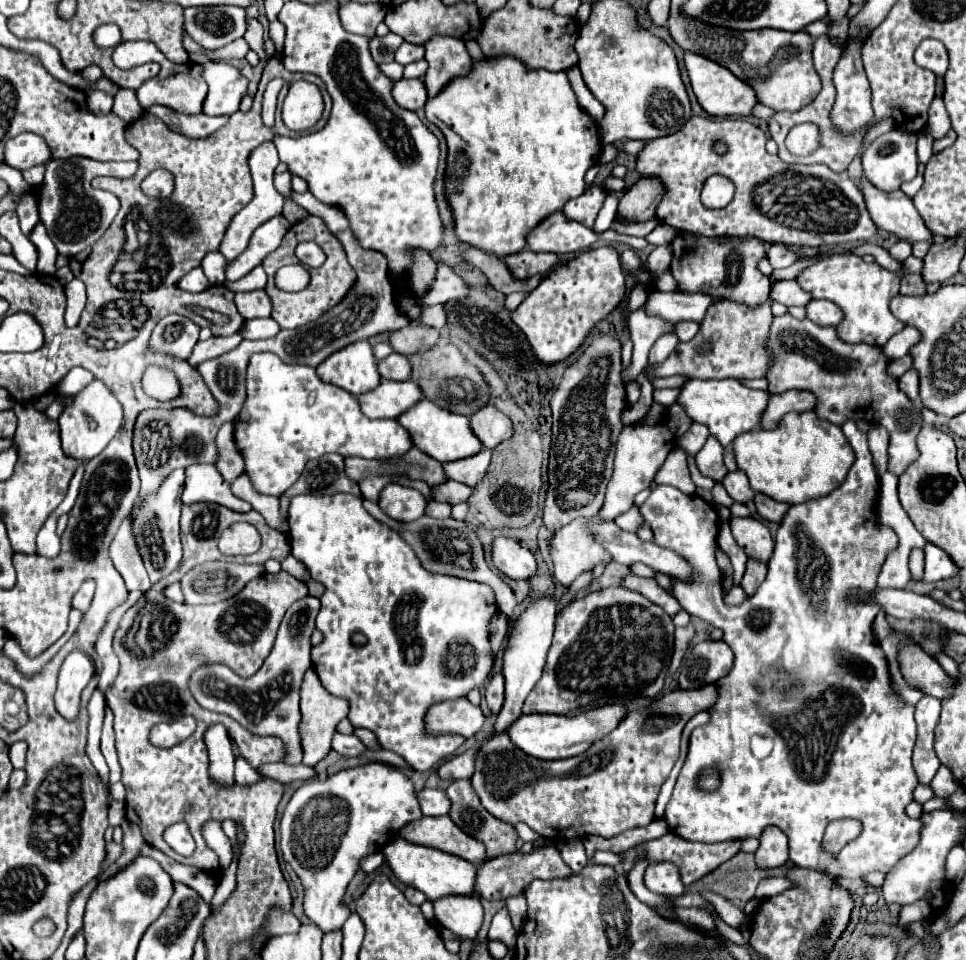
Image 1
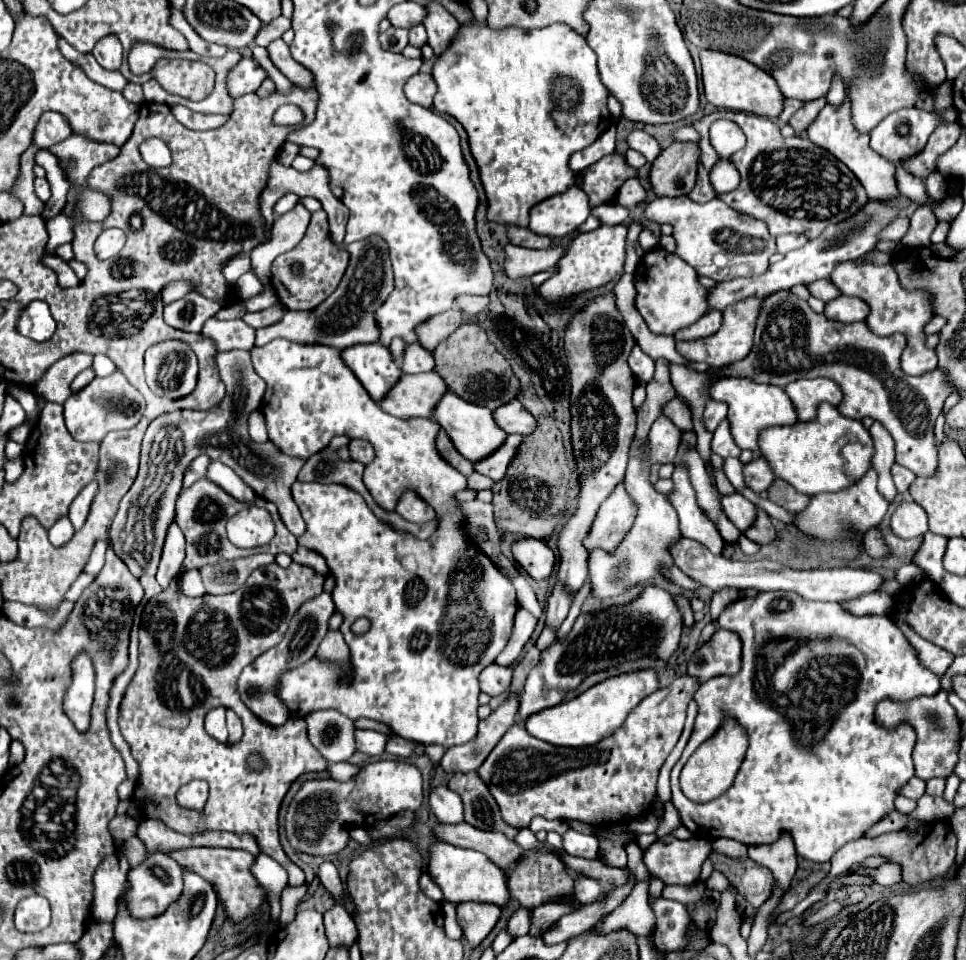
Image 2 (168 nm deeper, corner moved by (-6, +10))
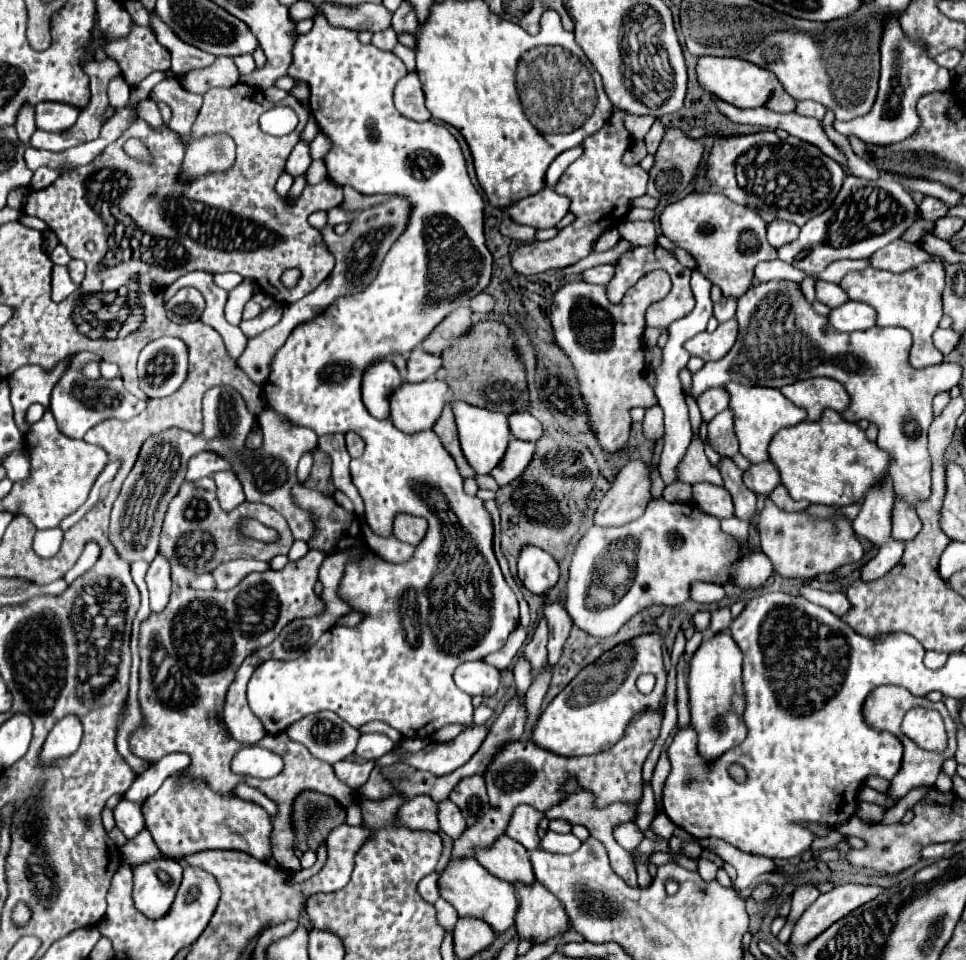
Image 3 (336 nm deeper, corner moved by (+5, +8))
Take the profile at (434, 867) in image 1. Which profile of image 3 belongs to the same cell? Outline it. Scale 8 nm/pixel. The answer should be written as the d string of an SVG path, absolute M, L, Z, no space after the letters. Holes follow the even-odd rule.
M474 858L452 860L440 872L438 886L440 886L440 896L456 908L458 916L484 918L492 926L494 932L504 932L514 924L514 914L516 914L516 908L518 908L514 886L510 882L494 878Z

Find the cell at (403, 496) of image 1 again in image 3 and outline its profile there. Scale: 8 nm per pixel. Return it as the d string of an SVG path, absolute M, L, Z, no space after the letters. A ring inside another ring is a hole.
M398 514L394 518L394 530L392 534L402 540L402 542L410 542L410 544L418 544L424 534L426 534L426 520L418 518L418 516L410 516L410 514Z

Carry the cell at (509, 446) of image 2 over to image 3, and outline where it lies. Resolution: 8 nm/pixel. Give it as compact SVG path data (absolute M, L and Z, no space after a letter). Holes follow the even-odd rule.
M512 438L512 442L508 444L508 454L504 454L504 462L500 462L500 466L496 466L496 470L492 470L490 476L500 486L512 482L514 478L518 478L524 472L532 454L534 454L534 444L532 442Z

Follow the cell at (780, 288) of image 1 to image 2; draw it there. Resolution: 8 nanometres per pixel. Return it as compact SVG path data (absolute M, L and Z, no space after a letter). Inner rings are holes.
M815 280L815 284L807 284L807 288L811 290L811 294L823 302L835 300L837 296L841 296L841 290L831 282L831 280Z

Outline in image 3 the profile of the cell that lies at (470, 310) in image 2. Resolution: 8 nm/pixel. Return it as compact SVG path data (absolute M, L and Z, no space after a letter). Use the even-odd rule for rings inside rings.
M482 292L482 294L478 294L476 298L472 298L470 308L474 310L474 314L486 314L486 312L490 312L490 310L494 308L494 298Z

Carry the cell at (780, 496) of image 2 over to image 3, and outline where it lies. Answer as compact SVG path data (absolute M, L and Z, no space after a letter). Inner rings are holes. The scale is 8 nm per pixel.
M782 484L776 486L776 490L772 490L772 494L768 494L768 498L770 498L780 510L786 510L786 512L800 512L800 510L804 510L804 508L810 506L810 502L804 502L804 500L796 502L796 500L792 500Z

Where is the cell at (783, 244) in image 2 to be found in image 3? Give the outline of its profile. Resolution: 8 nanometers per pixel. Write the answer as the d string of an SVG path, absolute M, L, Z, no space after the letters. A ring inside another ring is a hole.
M774 220L772 224L768 224L768 242L774 248L780 248L788 242L794 242L798 238L800 228L794 226L792 222L782 222L782 220Z

